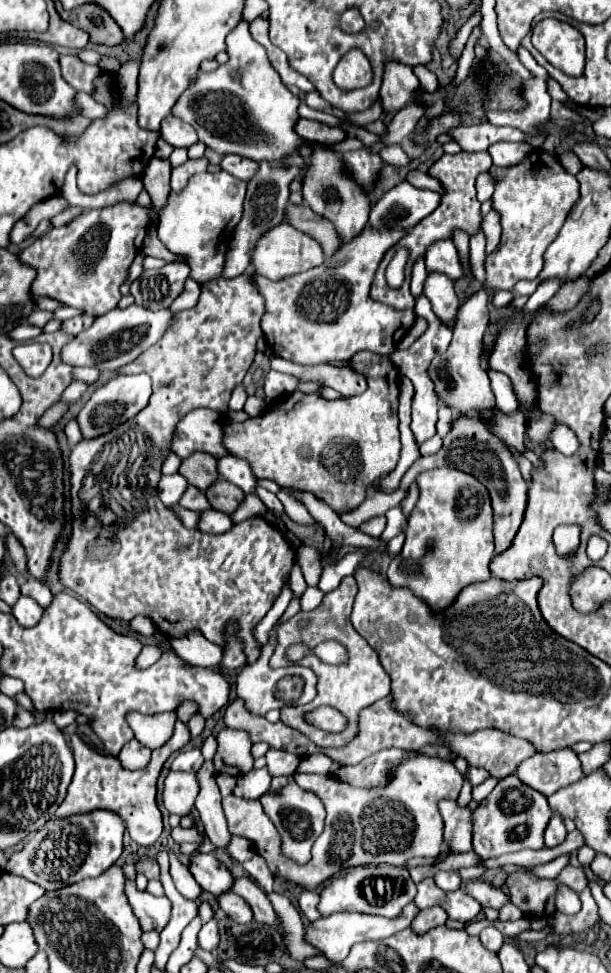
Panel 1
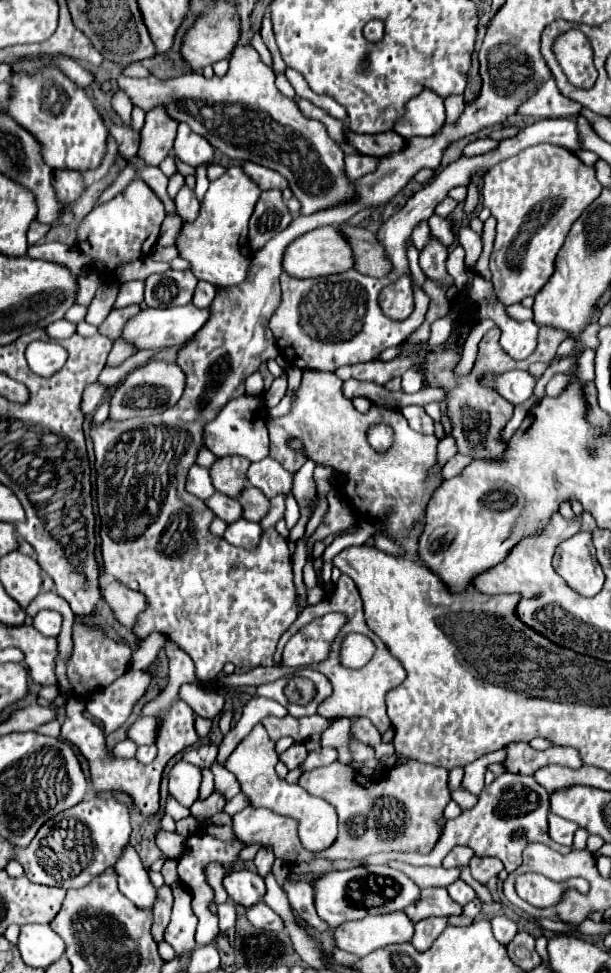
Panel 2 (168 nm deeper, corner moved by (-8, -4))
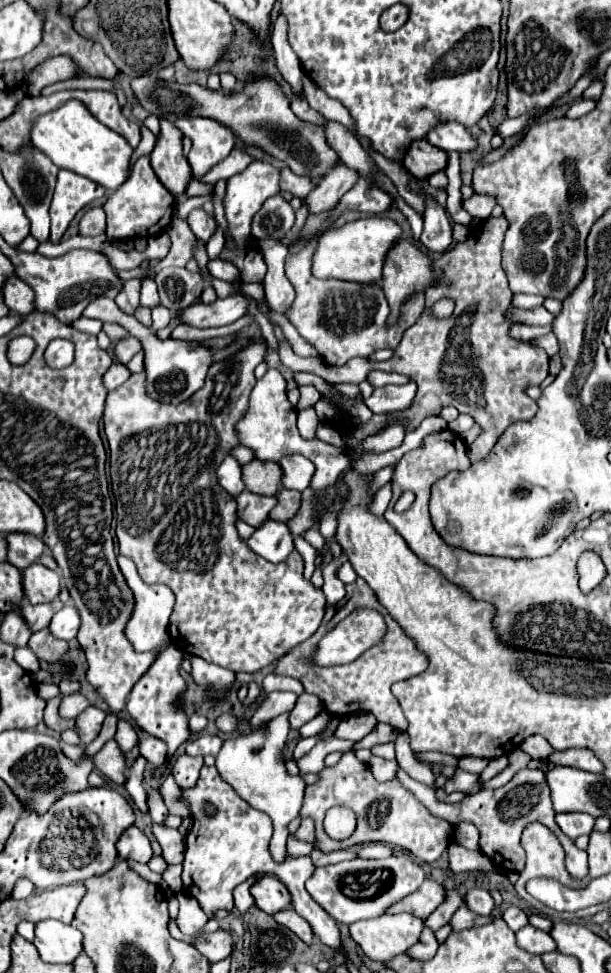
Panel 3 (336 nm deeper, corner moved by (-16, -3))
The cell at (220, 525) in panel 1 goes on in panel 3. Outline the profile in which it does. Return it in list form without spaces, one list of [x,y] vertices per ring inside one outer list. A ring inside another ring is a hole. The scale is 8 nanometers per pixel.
[[[268,519],[248,539],[248,547],[272,563],[282,563],[294,551],[294,539],[286,523]]]

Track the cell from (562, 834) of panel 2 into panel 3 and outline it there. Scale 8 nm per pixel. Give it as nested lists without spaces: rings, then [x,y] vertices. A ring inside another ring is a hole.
[[[560,813],[556,815],[556,823],[570,839],[588,835],[594,827],[594,819],[588,813]]]

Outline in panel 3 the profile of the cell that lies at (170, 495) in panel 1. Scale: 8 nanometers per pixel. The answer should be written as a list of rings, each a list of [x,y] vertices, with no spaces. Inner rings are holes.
[[[228,455],[228,457],[222,461],[222,465],[218,467],[216,473],[218,473],[220,485],[222,485],[228,493],[234,493],[234,497],[240,495],[240,493],[246,489],[244,481],[242,481],[242,465],[240,465],[232,455]]]

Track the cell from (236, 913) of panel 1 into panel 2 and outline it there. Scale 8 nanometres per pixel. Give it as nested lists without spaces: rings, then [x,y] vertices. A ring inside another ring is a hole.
[[[258,902],[256,906],[246,908],[246,918],[252,922],[252,926],[262,928],[262,930],[274,930],[274,932],[278,932],[278,930],[284,928],[282,918],[270,906],[266,906],[264,902]]]

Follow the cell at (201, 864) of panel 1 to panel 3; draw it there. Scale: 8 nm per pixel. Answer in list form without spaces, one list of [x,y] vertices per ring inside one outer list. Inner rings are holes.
[[[264,875],[258,879],[258,883],[252,887],[252,895],[256,905],[268,913],[274,915],[282,909],[290,907],[290,895],[288,889],[284,887],[284,883],[272,875]]]

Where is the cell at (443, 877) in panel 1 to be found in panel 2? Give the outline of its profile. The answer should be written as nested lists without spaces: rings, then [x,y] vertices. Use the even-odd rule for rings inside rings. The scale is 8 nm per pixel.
[[[456,880],[456,882],[452,882],[452,884],[448,886],[448,892],[450,892],[452,900],[456,900],[456,902],[462,904],[462,906],[476,898],[476,892],[474,892],[464,880]]]

